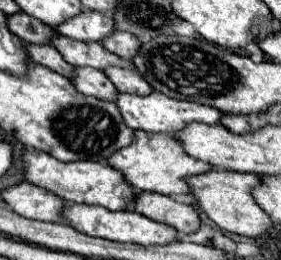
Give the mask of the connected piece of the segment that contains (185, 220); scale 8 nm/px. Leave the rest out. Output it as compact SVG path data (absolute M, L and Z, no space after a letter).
M156 192L136 194L132 210L136 210L138 214L142 214L154 222L168 224L182 234L196 232L200 226L200 218L192 206L174 202L170 196L156 194Z

